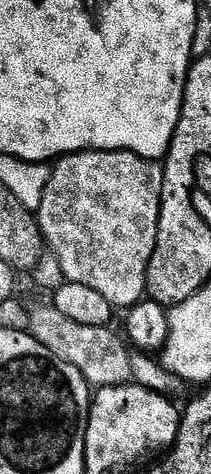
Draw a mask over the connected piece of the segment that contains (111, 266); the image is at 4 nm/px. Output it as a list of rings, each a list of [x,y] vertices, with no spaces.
[[[72,146],[69,148],[69,155],[63,156],[53,165],[48,182],[48,190],[44,190],[44,202],[40,202],[36,219],[38,229],[42,231],[42,238],[45,247],[58,259],[58,268],[63,272],[65,279],[71,284],[88,286],[96,290],[96,294],[106,298],[115,309],[124,308],[130,310],[146,296],[146,275],[148,274],[148,262],[156,250],[156,238],[158,237],[158,219],[162,209],[162,169],[161,163],[153,160],[146,160],[142,157],[141,148],[136,146]]]

